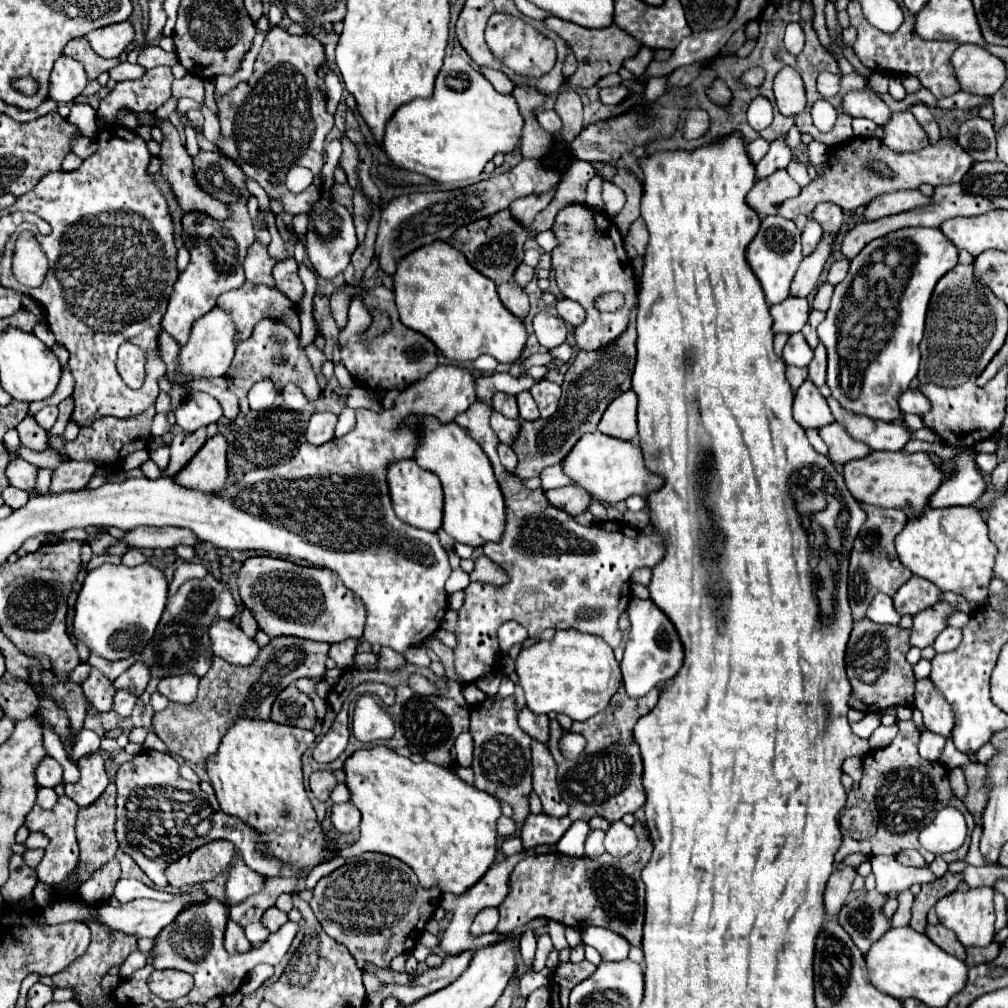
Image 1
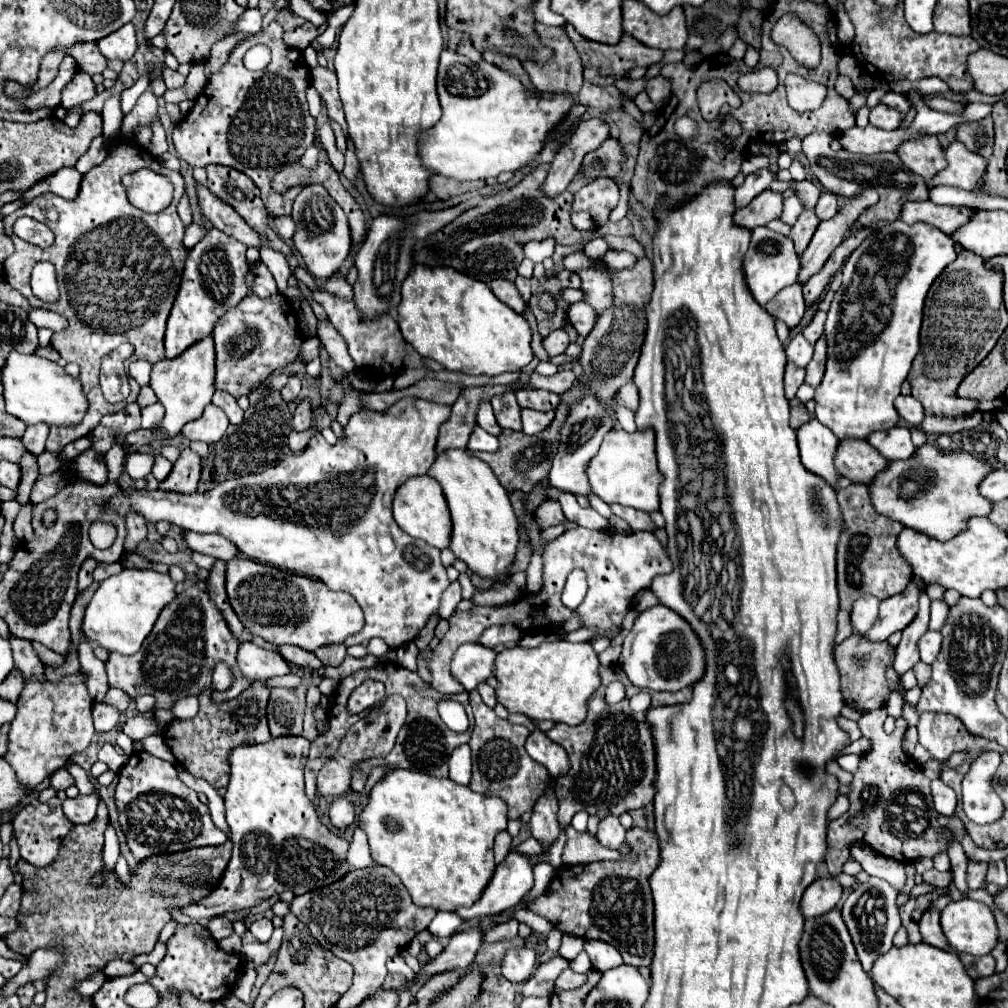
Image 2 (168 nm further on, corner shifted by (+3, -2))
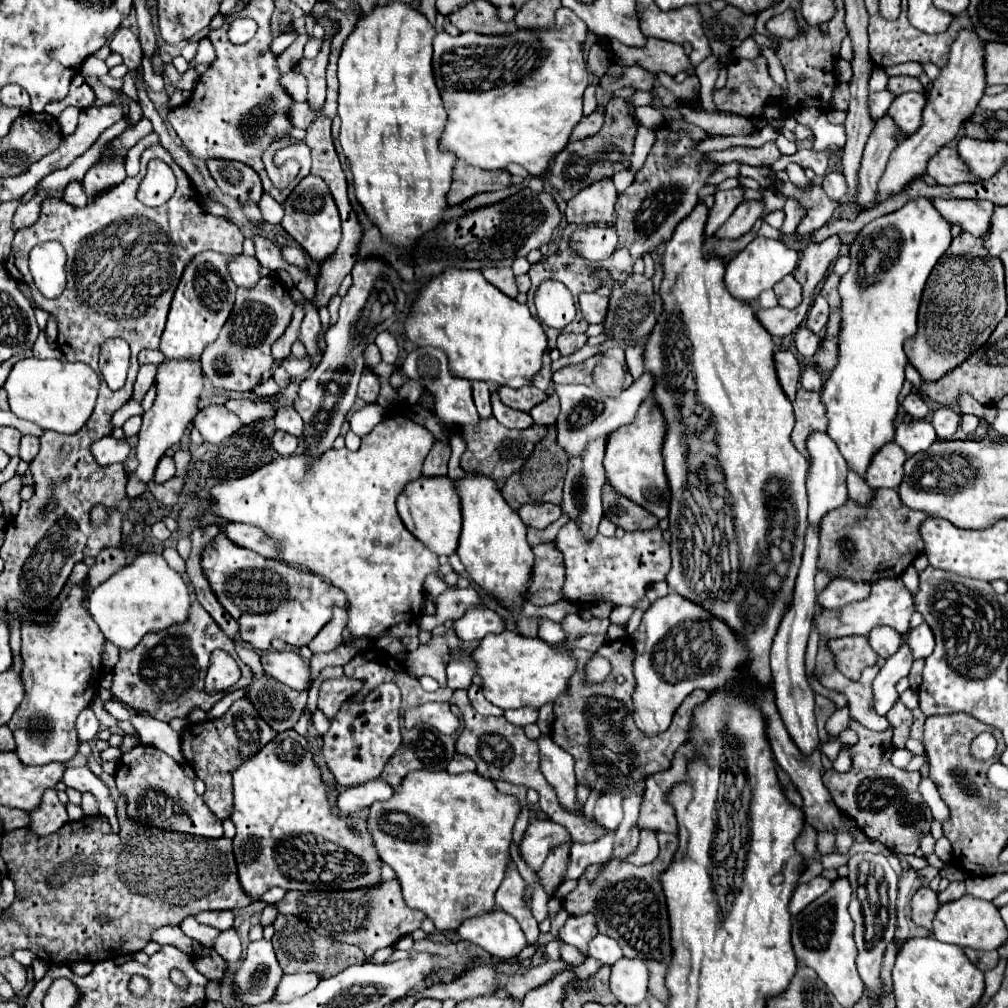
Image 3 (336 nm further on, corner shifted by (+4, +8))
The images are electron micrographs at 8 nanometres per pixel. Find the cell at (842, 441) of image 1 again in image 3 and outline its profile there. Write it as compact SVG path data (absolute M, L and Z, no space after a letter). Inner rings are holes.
M894 442L884 444L868 464L864 472L864 482L870 488L896 488L900 482L900 476L904 474L902 464L908 456L904 456L904 450L896 446Z

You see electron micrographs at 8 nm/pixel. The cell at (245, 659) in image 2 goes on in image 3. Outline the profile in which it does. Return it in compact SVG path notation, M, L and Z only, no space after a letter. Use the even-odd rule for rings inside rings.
M266 650L262 654L262 666L268 676L288 684L294 690L304 690L310 686L310 668L296 652Z

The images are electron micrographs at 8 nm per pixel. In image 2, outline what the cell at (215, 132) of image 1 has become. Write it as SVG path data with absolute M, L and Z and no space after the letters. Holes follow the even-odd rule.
M166 66L163 69L163 80L166 88L169 90L181 88L183 84L185 84L185 76L181 76L181 74L175 70L169 70Z

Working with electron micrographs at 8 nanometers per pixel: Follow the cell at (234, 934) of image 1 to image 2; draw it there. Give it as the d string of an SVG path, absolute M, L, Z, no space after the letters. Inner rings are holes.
M217 916L207 922L207 930L211 932L211 936L215 940L221 940L221 938L227 938L229 934L233 934L233 924L225 916Z

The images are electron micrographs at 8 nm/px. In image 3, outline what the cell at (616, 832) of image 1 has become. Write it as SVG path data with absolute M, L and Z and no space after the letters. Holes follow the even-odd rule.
M604 792L594 808L594 818L606 830L616 830L622 822L622 794L620 792Z

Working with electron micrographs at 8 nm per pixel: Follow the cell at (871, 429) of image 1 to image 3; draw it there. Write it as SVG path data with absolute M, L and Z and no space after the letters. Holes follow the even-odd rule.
M912 420L908 424L898 424L894 432L894 440L908 456L916 452L924 452L936 440L934 426L928 420Z

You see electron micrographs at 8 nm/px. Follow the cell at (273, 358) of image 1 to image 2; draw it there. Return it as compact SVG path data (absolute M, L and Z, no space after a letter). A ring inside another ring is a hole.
M309 402L297 404L297 410L295 410L293 420L291 420L291 428L297 430L297 432L303 432L303 430L307 430L311 426L311 422L313 422L313 418L311 418L311 406L309 406Z

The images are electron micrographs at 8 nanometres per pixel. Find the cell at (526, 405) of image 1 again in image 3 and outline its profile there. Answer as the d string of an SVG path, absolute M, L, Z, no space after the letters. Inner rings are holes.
M550 394L548 400L540 402L538 406L534 406L530 410L530 416L534 418L536 424L548 424L548 426L552 426L556 422L556 414L558 412L560 412L560 402L558 402L556 394Z

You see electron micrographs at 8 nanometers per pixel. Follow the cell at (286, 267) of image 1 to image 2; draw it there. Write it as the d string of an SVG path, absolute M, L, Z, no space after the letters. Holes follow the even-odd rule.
M257 262L255 272L253 272L253 294L259 298L267 298L275 292L279 292L279 290L277 290L277 284L275 284L271 272L267 270L267 266L263 262Z

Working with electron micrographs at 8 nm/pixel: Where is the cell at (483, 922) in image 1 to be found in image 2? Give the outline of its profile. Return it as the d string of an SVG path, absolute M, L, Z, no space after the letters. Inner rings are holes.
M473 926L473 928L463 930L463 932L453 934L449 938L449 944L447 944L445 952L441 952L433 960L429 960L421 968L417 978L413 982L409 982L409 984L425 982L435 974L449 972L449 970L455 970L455 968L467 968L475 960L479 944L481 944L481 928L479 926Z

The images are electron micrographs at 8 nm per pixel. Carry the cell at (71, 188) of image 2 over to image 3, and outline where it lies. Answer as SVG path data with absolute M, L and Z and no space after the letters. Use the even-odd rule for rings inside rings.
M72 180L66 188L64 188L64 200L70 202L72 206L84 206L88 202L84 186L80 180Z

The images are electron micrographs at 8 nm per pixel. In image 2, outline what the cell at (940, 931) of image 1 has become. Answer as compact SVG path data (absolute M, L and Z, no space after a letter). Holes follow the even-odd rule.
M935 906L927 908L919 920L919 932L923 936L923 942L941 948L941 950L951 950L951 946L947 944L947 938L939 926L939 910Z

